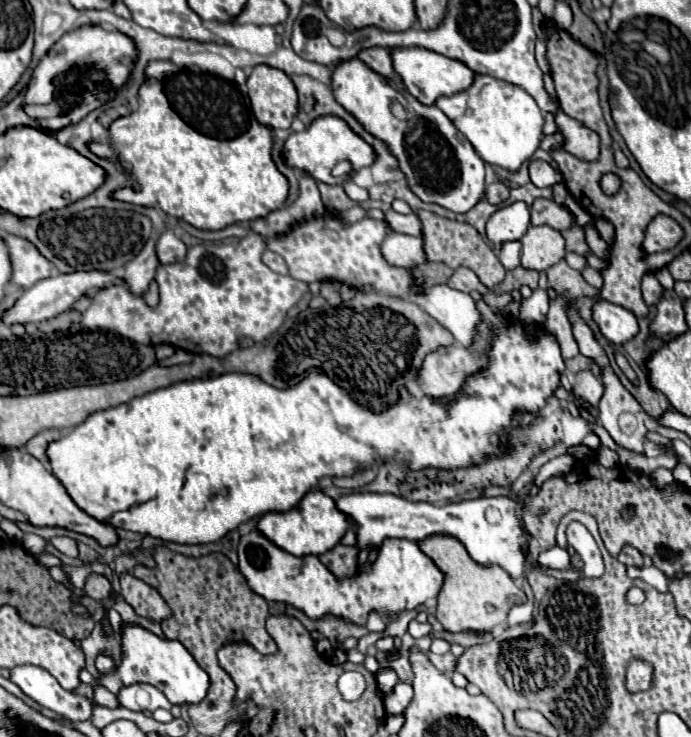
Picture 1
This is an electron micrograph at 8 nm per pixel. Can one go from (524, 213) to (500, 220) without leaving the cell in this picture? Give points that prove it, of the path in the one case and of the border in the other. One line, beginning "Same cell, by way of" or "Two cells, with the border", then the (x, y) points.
Same cell, by way of (509, 214)

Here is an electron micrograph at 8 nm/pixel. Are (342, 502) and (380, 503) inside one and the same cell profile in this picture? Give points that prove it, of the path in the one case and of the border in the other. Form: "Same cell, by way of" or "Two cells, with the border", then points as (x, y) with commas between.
Same cell, by way of (361, 506)

